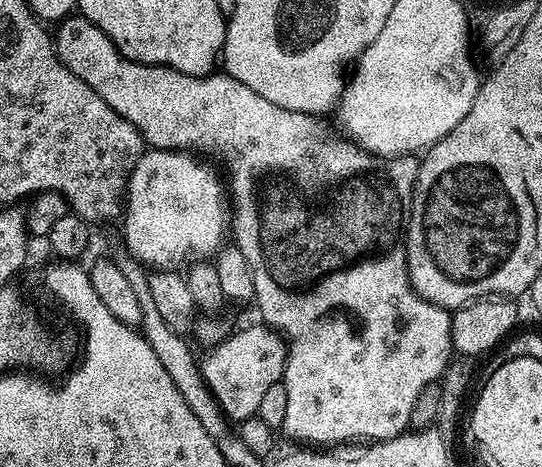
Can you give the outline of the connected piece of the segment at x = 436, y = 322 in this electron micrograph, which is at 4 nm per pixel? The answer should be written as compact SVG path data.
M69 16L59 23L54 30L56 55L64 61L64 66L78 76L87 86L92 88L110 104L119 116L125 117L138 130L149 147L158 150L183 150L185 152L201 152L213 150L224 158L232 158L228 162L228 178L230 183L230 234L234 244L246 256L246 264L250 264L250 272L254 272L254 306L260 309L263 325L271 326L279 332L288 344L288 355L284 361L284 377L286 388L286 420L282 434L293 438L296 444L311 444L316 448L332 448L335 442L352 442L355 438L368 438L372 442L385 442L388 438L397 438L409 429L408 421L420 402L420 393L428 385L439 383L444 376L452 349L452 314L447 309L430 300L420 297L420 293L412 289L412 281L408 275L406 252L402 248L402 239L408 225L408 211L412 208L412 190L416 187L416 171L418 162L412 156L397 156L387 159L388 166L383 170L381 159L368 153L351 140L332 142L324 146L324 130L316 126L317 115L294 112L286 108L278 108L278 104L270 104L270 100L262 100L258 92L250 92L246 84L234 80L226 72L213 72L203 78L178 72L169 66L147 66L141 62L130 60L120 54L120 49L94 25L89 18Z

